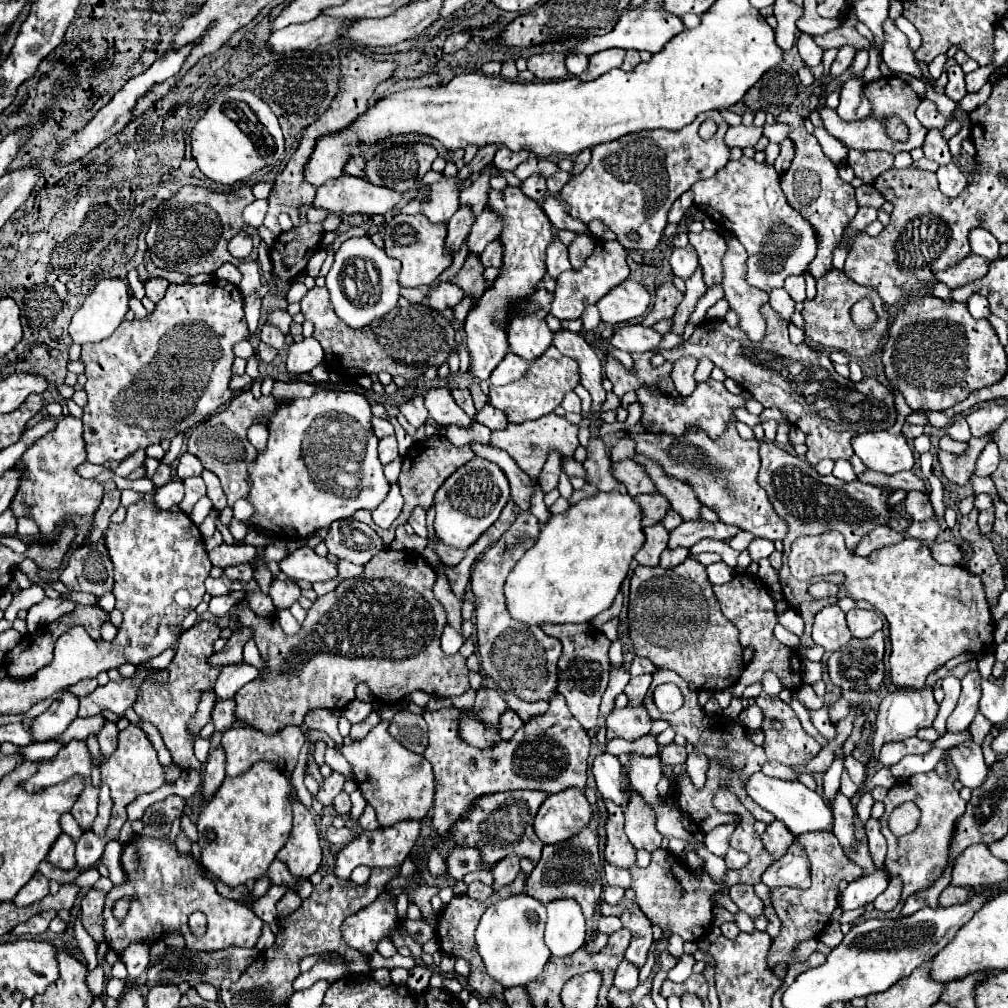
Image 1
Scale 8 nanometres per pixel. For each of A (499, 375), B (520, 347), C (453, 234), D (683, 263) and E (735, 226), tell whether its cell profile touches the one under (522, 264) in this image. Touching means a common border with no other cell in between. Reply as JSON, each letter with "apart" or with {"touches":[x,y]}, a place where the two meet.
{"A":{"touches":[496,365]},"B":{"touches":[512,315]},"C":"apart","D":"apart","E":"apart"}

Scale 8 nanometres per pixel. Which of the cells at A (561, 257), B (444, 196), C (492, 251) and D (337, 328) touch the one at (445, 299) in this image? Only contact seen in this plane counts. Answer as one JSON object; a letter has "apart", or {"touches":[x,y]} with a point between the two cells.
{"A":"apart","B":"apart","C":"apart","D":{"touches":[432,307]}}

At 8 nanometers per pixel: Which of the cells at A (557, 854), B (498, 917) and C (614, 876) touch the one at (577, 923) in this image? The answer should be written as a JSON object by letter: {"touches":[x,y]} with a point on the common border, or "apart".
{"A":{"touches":[574,900]},"B":{"touches":[544,932]},"C":"apart"}

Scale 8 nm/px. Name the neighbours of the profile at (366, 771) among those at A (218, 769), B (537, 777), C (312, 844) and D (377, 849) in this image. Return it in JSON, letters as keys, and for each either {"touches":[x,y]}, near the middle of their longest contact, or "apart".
{"A":"apart","B":{"touches":[433,780]},"C":"apart","D":{"touches":[399,821]}}

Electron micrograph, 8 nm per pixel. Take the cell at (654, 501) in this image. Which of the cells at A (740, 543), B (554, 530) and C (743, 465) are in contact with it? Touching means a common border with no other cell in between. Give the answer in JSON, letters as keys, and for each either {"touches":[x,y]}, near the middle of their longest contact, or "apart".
{"A":"apart","B":{"touches":[640,511]},"C":"apart"}

